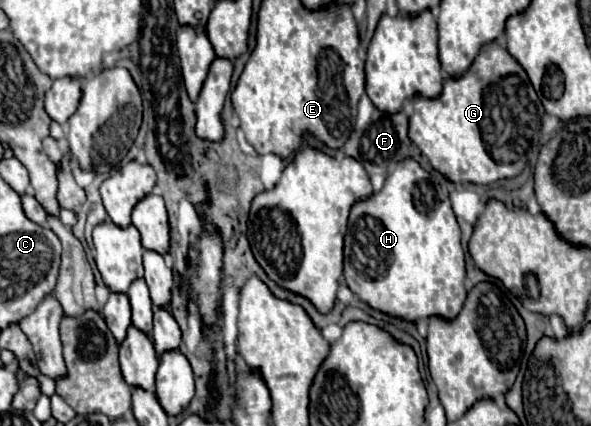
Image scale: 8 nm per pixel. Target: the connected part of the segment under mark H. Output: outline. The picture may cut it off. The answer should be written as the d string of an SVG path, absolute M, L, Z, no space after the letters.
M405 159L405 161L397 163L397 169L385 181L385 187L379 193L373 193L367 201L355 203L353 209L351 209L349 229L347 229L347 235L345 235L345 283L347 283L347 287L361 301L365 301L369 307L373 307L373 309L377 309L377 311L381 311L385 315L417 323L419 319L429 319L429 317L441 317L445 321L453 321L459 315L459 311L461 311L461 307L465 303L465 297L467 297L463 281L465 281L465 253L463 253L463 247L461 247L461 231L459 231L457 219L453 215L453 209L451 209L447 193L439 185L435 185L431 173L421 169L421 165L417 161Z

